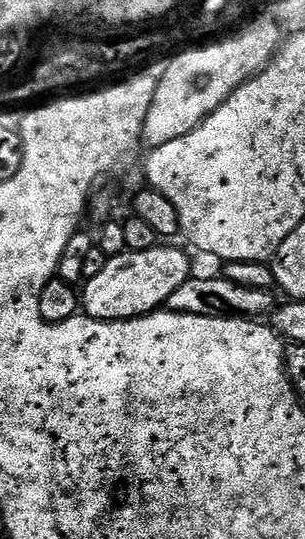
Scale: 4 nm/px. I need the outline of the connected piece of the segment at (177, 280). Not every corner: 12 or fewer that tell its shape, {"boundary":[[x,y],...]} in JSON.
{"boundary":[[172,243],[107,258],[82,309],[128,321],[167,306],[189,277]]}

